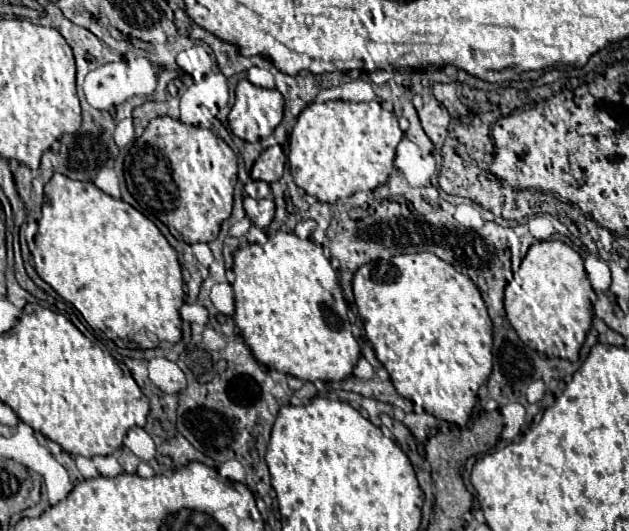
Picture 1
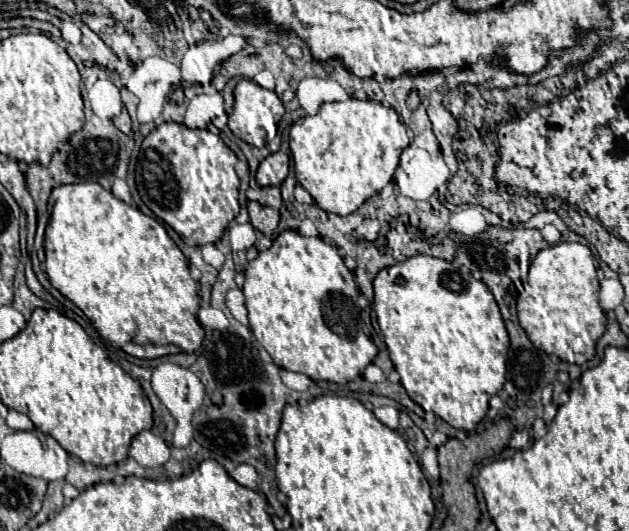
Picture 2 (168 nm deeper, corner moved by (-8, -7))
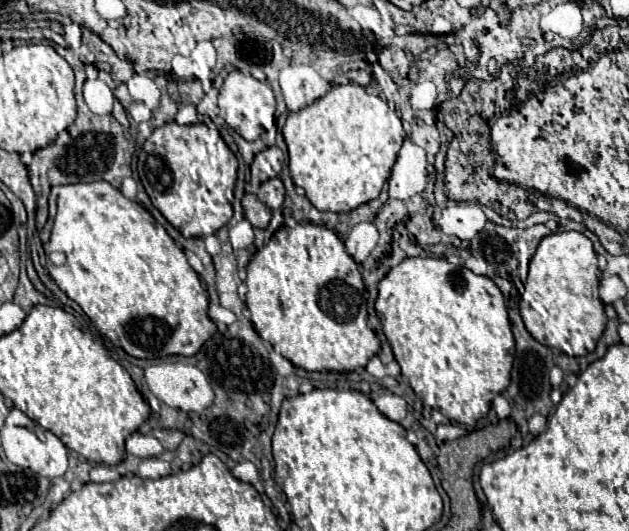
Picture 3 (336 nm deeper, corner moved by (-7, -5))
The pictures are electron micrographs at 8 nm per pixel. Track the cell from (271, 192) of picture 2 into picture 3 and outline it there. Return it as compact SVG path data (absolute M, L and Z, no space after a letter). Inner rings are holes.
M271 178L261 185L257 197L271 210L277 210L277 208L281 208L283 198L285 198L285 186L279 178Z

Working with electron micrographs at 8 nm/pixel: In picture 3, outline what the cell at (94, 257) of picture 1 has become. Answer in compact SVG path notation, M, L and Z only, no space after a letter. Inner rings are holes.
M103 180L91 184L55 186L53 194L57 196L57 216L45 248L65 256L65 262L59 266L51 262L47 264L47 270L57 286L83 308L105 338L135 358L197 354L217 326L207 316L209 298L201 286L199 274L191 268L183 250L165 232L165 228L143 206L125 198L117 188Z

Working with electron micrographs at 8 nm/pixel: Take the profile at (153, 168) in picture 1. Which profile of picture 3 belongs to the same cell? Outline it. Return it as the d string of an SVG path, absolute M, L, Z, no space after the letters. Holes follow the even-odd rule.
M177 122L159 126L145 140L139 152L137 170L153 206L185 238L203 238L207 234L215 234L231 220L237 158L217 128L209 128L205 124L179 126Z

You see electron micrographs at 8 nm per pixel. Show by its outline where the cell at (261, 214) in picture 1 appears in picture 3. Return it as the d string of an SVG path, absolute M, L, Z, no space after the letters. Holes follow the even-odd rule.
M245 194L243 200L243 212L245 218L255 226L255 228L267 228L269 220L271 220L271 210L267 208L267 204L263 204L255 194Z

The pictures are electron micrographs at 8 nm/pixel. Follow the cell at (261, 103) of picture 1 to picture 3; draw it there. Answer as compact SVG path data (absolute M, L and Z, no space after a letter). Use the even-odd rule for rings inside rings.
M239 70L229 72L219 90L219 116L245 140L253 142L263 132L275 132L275 96L267 82L259 82L253 76L245 76Z

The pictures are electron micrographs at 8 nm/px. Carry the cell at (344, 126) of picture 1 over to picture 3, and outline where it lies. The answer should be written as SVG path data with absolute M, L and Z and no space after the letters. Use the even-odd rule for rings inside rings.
M357 82L333 84L323 98L299 112L291 112L283 126L283 138L289 150L289 172L295 186L305 190L307 198L317 210L329 210L337 214L351 212L379 196L405 136L407 134L403 130L401 118L395 114L395 110L389 110L383 98L367 94L367 90Z

